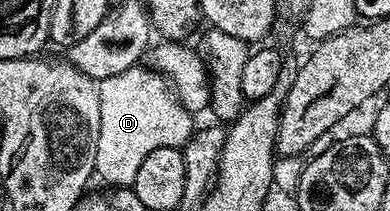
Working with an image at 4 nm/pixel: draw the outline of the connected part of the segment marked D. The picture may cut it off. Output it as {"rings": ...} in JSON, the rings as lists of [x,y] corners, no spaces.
{"rings":[[[135,66],[124,70],[124,74],[112,74],[112,78],[97,81],[98,97],[100,98],[100,130],[96,142],[96,162],[94,176],[103,180],[103,185],[116,188],[131,187],[140,171],[144,158],[152,154],[152,150],[161,148],[185,148],[190,137],[196,131],[195,117],[174,95],[170,81],[161,72],[153,68]]]}

